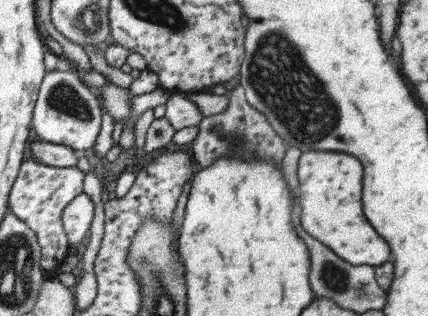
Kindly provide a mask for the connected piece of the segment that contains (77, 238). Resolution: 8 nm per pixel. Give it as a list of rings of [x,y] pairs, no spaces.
[[[80,194],[69,202],[61,212],[61,223],[67,241],[74,248],[83,245],[83,237],[89,231],[94,216],[94,201],[88,195]]]

